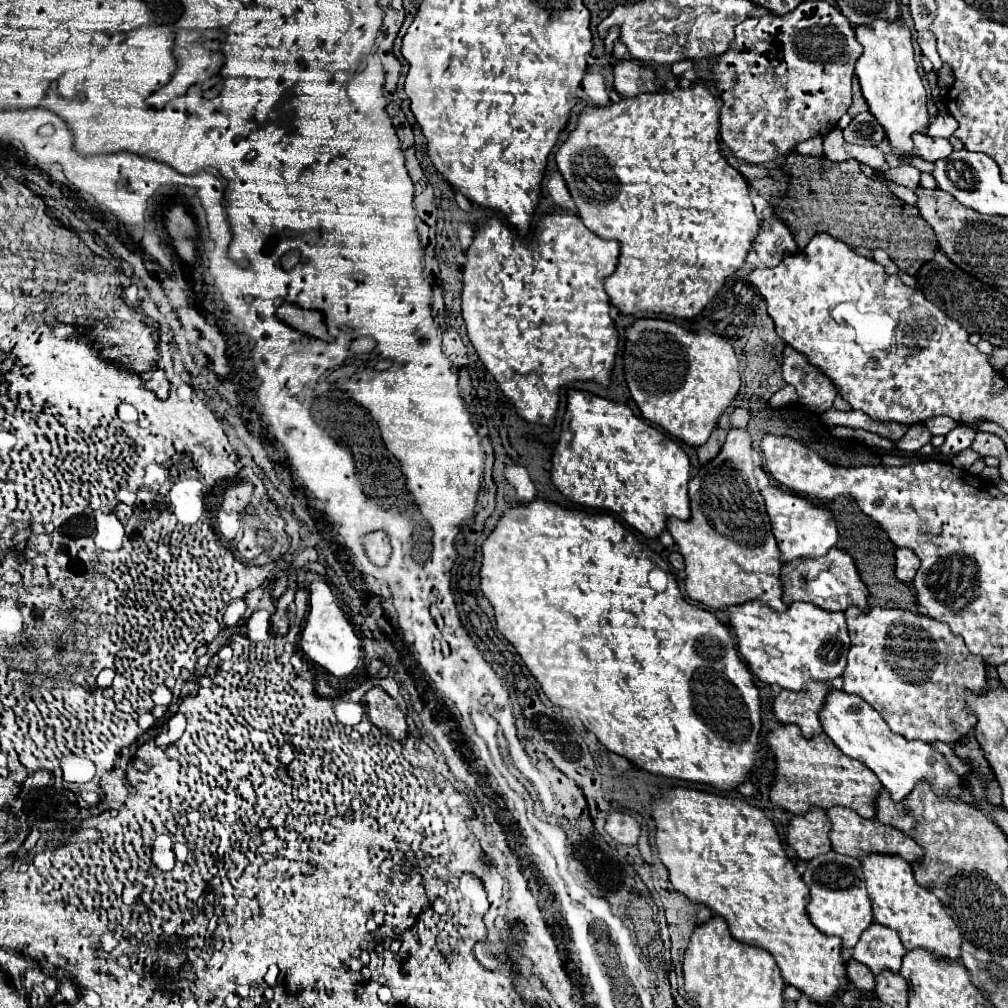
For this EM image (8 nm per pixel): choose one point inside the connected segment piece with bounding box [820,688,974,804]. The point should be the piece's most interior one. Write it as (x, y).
(854, 726)

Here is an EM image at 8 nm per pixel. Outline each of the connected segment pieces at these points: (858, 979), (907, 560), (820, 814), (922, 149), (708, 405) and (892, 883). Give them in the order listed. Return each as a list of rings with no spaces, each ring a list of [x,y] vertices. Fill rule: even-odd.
[[[852,958],[846,962],[846,976],[858,988],[874,988],[874,974],[866,968],[866,964],[860,964]]]
[[[910,548],[896,550],[896,576],[900,582],[912,582],[920,568],[920,558]]]
[[[812,806],[806,814],[794,816],[788,824],[788,844],[796,850],[798,858],[812,860],[818,854],[826,854],[832,850],[830,838],[830,820],[826,812],[818,806]]]
[[[916,132],[912,140],[914,140],[914,152],[928,162],[936,162],[940,158],[946,158],[952,152],[952,146],[950,146],[948,140],[932,138],[924,132]]]
[[[638,318],[624,334],[624,378],[642,416],[690,446],[704,444],[740,390],[732,344],[710,330],[692,332],[682,324],[658,318]]]
[[[864,854],[860,862],[876,922],[894,928],[906,950],[926,948],[940,958],[960,958],[962,938],[956,922],[946,914],[942,902],[914,880],[912,868],[904,858],[888,854]]]

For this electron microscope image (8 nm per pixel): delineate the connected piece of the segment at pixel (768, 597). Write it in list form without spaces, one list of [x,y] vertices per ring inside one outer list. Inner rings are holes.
[[[732,428],[726,436],[726,442],[716,458],[702,464],[688,484],[690,496],[690,520],[668,518],[666,530],[672,534],[678,544],[680,554],[686,562],[686,594],[692,600],[706,604],[708,608],[726,608],[732,604],[744,604],[750,600],[760,600],[770,608],[784,612],[788,606],[782,602],[780,586],[780,552],[772,526],[764,508],[764,498],[756,486],[754,478],[754,450],[750,446],[750,434],[746,430]]]

